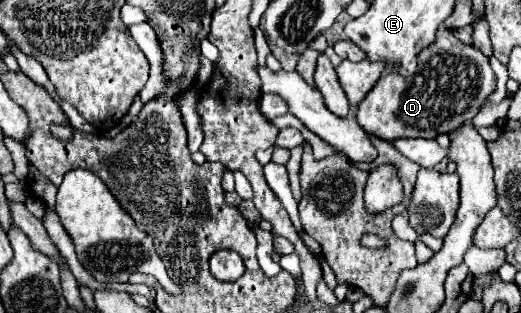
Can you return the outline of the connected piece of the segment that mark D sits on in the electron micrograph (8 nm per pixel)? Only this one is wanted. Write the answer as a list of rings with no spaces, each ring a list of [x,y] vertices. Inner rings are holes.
[[[438,28],[436,40],[420,52],[416,72],[406,78],[396,68],[384,72],[360,102],[356,118],[368,134],[382,140],[436,138],[440,134],[452,134],[460,124],[470,122],[494,90],[496,74],[488,58],[476,46],[460,42],[450,30]]]

